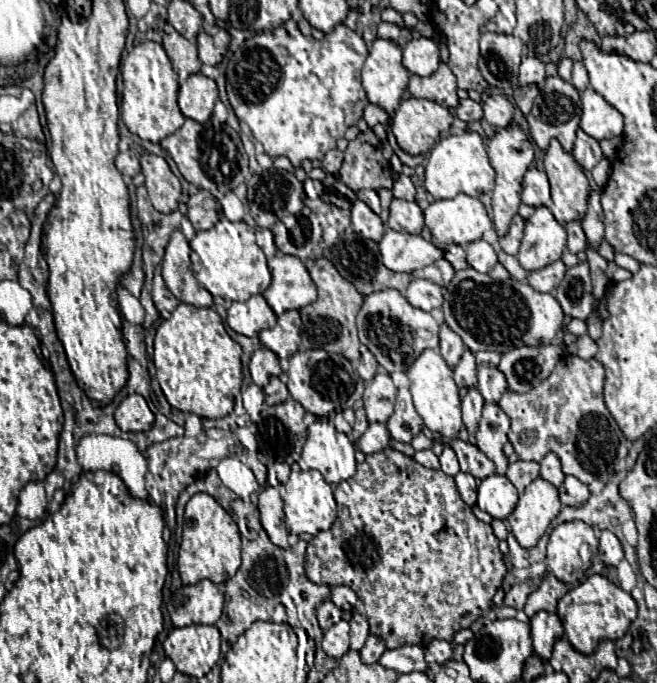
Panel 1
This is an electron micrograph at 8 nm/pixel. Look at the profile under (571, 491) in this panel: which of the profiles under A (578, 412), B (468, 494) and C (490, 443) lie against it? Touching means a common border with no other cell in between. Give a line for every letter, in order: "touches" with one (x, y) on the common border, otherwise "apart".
A: touches (577, 478)
B: apart
C: apart

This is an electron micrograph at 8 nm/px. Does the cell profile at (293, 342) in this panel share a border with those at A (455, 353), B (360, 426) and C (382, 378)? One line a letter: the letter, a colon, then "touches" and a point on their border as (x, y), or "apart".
A: apart
B: apart
C: apart

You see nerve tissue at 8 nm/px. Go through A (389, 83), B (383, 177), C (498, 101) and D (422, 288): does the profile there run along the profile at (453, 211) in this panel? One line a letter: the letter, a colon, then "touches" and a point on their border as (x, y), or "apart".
A: apart
B: apart
C: apart
D: apart

